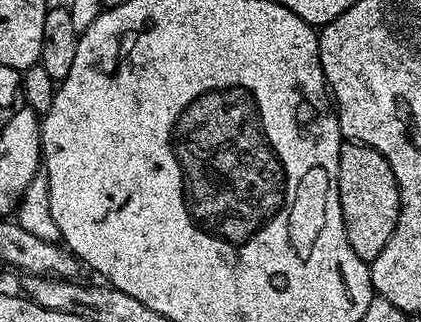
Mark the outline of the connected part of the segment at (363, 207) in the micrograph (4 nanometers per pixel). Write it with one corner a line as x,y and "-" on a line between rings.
342,142
339,153
340,210
351,249
359,259
372,263
398,223
401,208
398,183
383,155
361,142

